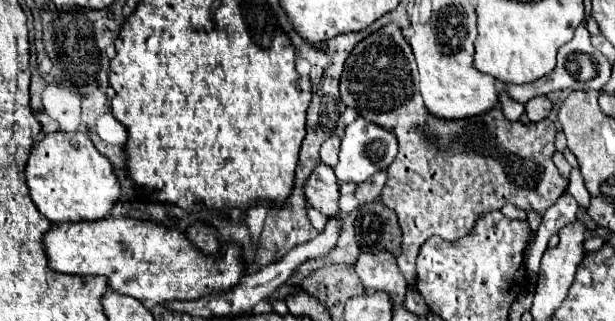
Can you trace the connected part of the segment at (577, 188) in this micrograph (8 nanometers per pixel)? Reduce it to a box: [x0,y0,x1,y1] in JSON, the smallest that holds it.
[568,172,586,206]

